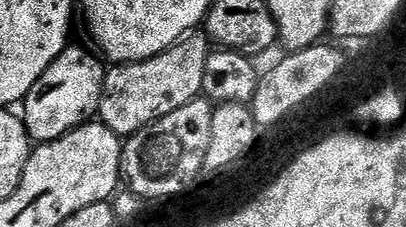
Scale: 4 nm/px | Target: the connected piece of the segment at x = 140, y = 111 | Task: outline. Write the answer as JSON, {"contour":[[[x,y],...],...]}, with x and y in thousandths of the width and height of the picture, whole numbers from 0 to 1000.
{"contour":[[[446,181],[433,203],[337,278],[298,278],[276,286],[259,308],[256,366],[246,392],[246,463],[241,524],[298,604],[340,590],[355,559],[367,559],[379,533],[409,515],[409,498],[429,498],[429,480],[448,480],[473,436],[495,414],[498,304],[502,300],[505,229],[480,225],[461,207],[461,185]]]}

